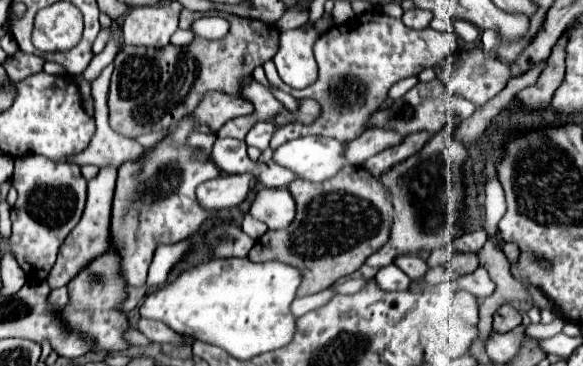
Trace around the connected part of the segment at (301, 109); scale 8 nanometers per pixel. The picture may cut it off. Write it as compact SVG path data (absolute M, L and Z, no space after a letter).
M301 99L297 111L287 111L283 109L281 115L273 117L273 125L289 125L289 123L303 123L303 125L311 125L317 117L321 115L321 105L313 99Z

